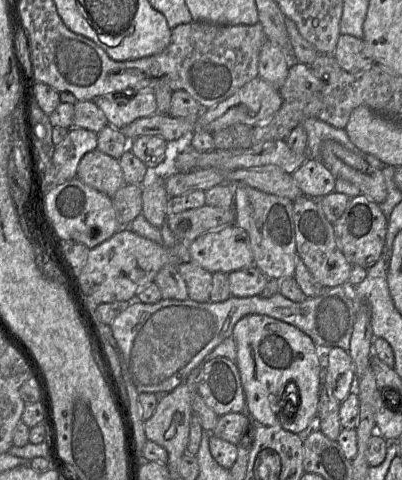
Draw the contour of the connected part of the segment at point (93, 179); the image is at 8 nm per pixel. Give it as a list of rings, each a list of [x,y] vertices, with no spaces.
[[[95,149],[81,159],[77,178],[103,194],[113,197],[125,184],[119,160]]]

